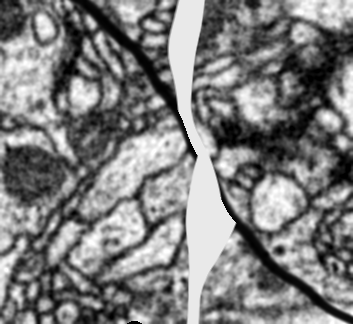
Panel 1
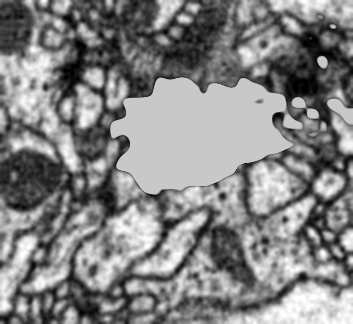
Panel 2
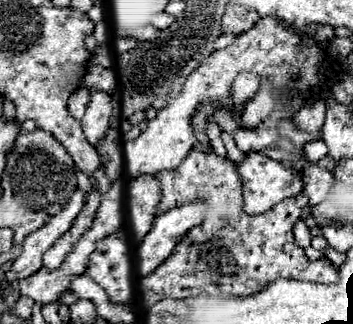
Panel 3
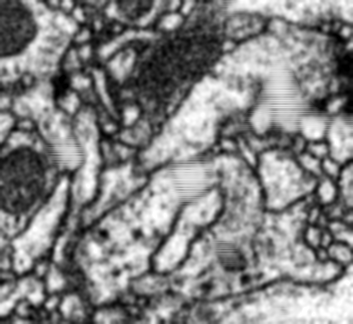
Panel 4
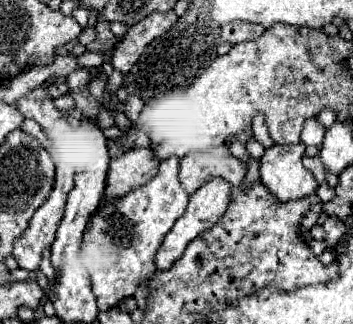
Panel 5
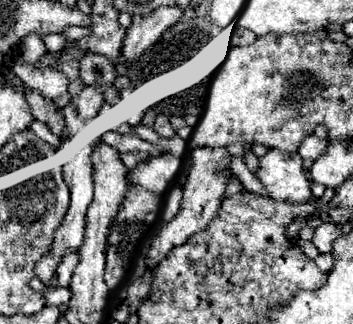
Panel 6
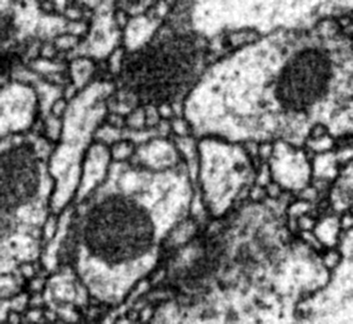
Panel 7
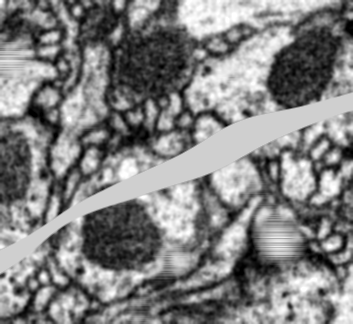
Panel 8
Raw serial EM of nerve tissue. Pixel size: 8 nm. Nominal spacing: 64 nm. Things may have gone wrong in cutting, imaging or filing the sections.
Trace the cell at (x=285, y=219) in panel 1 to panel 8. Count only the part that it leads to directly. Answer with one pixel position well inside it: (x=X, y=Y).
(x=298, y=182)

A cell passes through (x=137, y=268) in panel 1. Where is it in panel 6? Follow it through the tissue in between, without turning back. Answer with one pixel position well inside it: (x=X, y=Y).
(x=202, y=195)

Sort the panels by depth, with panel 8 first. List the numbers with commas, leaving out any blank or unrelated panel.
8, 7, 6, 5, 4, 3, 2, 1

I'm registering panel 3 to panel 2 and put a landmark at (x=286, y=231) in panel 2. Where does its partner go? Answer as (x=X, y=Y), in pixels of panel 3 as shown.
(x=275, y=231)

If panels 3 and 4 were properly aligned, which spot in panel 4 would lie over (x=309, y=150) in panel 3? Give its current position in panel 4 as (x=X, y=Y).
(x=316, y=150)

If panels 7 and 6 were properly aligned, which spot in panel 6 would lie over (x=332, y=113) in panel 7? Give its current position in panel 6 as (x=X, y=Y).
(x=331, y=121)

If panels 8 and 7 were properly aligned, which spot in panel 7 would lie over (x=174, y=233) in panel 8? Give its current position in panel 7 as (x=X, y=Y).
(x=169, y=222)

